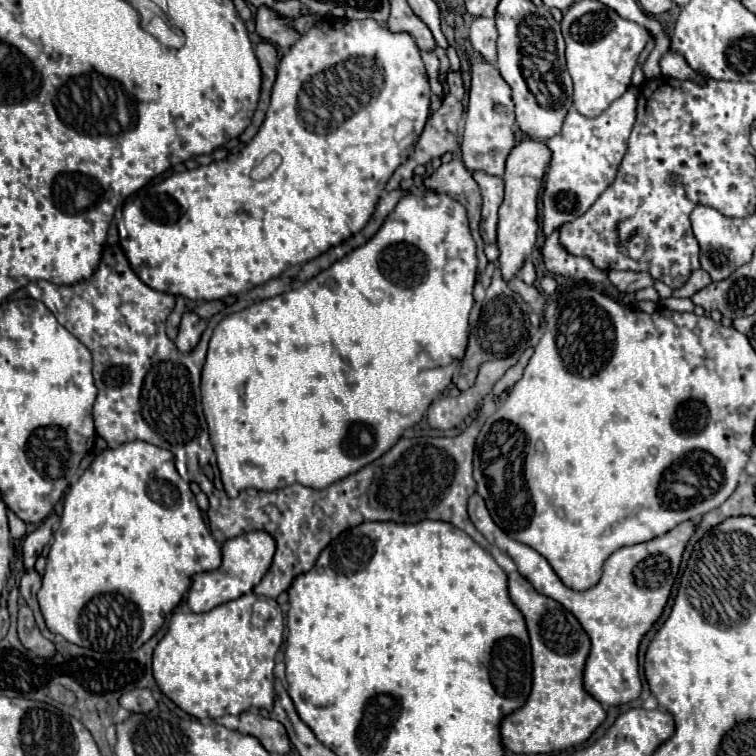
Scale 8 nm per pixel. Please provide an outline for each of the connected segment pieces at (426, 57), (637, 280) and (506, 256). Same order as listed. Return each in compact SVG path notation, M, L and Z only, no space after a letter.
M421 51L421 58L424 61L426 72L430 79L436 79L439 73L440 63L439 60L433 54Z
M610 270L608 278L620 292L638 292L638 290L654 284L654 278L650 278L650 274L646 274L646 272Z
M534 138L520 140L508 160L504 172L506 196L498 212L498 248L500 248L500 270L502 278L510 280L524 264L526 256L532 252L538 236L538 192L542 186L542 178L550 166L550 148Z

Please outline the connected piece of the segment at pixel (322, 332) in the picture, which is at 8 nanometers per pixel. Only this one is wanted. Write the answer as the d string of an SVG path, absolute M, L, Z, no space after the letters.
M426 192L426 194L420 194L420 196L408 194L408 196L404 196L404 198L396 204L396 208L394 208L394 210L388 214L388 218L384 220L382 228L380 228L364 246L352 250L352 252L335 262L330 268L322 270L320 274L302 283L301 286L294 288L294 290L289 290L273 298L264 299L240 310L240 312L234 312L234 314L226 316L226 318L214 328L214 332L212 332L212 338L210 338L210 344L208 344L206 364L204 364L202 369L202 386L200 386L200 388L202 388L202 408L204 416L206 416L206 422L208 422L208 430L210 430L210 442L212 442L214 454L216 458L218 458L218 468L220 468L220 476L222 476L222 484L224 484L226 494L228 494L230 498L236 498L236 496L238 496L242 490L246 490L246 488L278 490L278 488L286 488L286 486L290 486L290 484L294 484L294 482L304 484L304 486L310 486L310 488L326 488L326 486L330 486L330 484L334 484L334 482L338 482L338 480L342 480L342 478L346 478L346 476L358 472L362 466L374 462L374 460L380 458L386 450L390 450L390 448L398 442L400 434L402 434L406 428L413 427L417 424L422 419L432 400L448 388L452 376L454 376L454 370L458 368L458 364L460 364L462 358L464 358L464 352L466 352L466 338L468 338L468 316L470 316L470 310L472 310L474 306L473 289L476 283L476 264L478 264L478 262L476 262L476 244L474 244L472 234L470 234L470 228L468 228L468 218L466 218L464 206L462 206L460 202L448 198L446 194L436 194L436 192Z

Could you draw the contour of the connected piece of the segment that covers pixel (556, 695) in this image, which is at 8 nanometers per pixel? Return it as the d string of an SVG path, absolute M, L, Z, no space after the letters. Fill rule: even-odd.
M498 558L508 572L508 592L512 602L526 618L532 646L532 692L526 704L502 720L502 744L516 754L548 754L584 744L590 734L606 720L602 704L584 690L584 664L590 654L590 638L576 620L556 600L540 594L514 570L510 574L508 558Z

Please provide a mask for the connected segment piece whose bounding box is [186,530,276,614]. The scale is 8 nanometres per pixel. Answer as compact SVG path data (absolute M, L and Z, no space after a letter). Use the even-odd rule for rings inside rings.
M264 530L246 532L242 536L236 536L228 540L222 546L222 566L212 572L202 572L192 578L192 586L188 592L188 606L192 612L210 612L214 606L220 606L222 602L230 602L234 598L240 598L242 594L248 594L258 586L258 582L264 578L266 570L270 568L270 562L274 558L274 538L266 534Z

